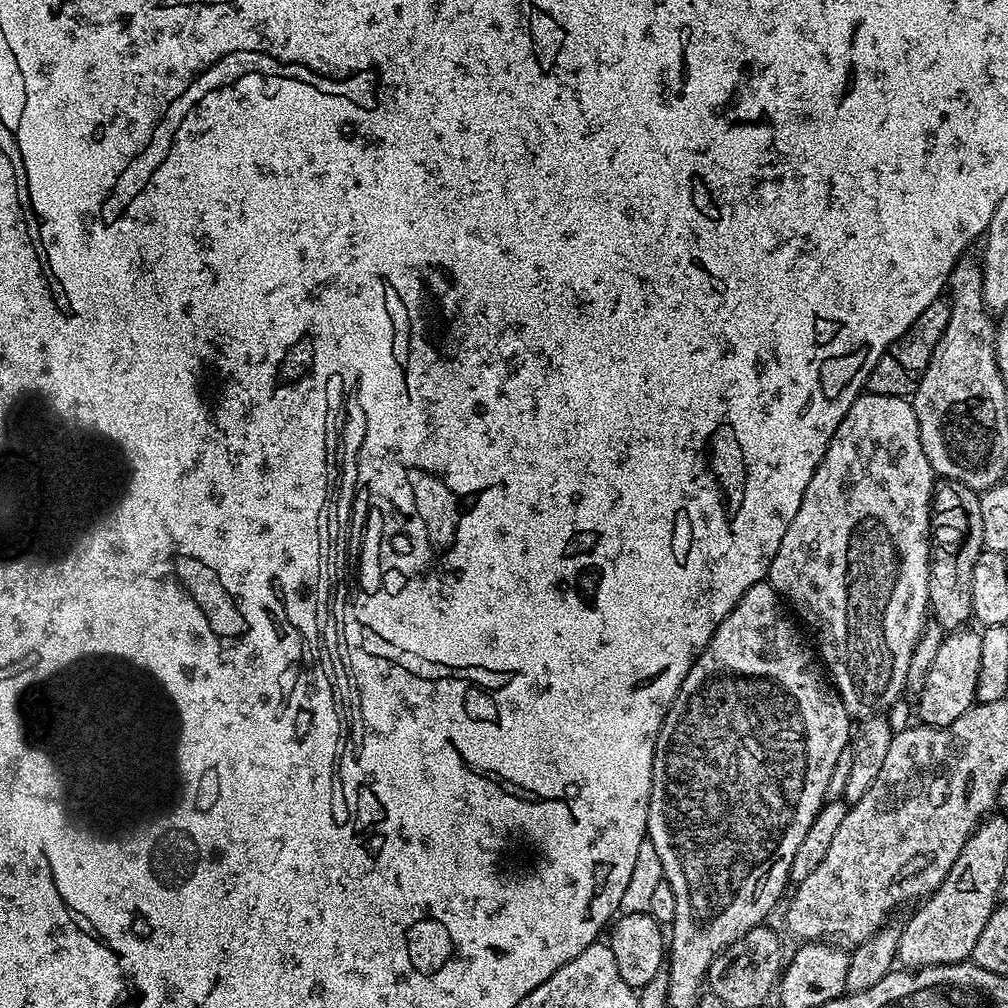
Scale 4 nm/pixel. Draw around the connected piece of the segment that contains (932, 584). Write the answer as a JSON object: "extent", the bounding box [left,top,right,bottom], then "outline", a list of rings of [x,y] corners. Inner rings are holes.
{"extent":[928,479,985,630],"outline":[[[941,479],[939,483],[935,485],[932,493],[932,527],[930,529],[930,559],[928,561],[928,603],[930,605],[930,616],[935,623],[939,624],[941,628],[945,630],[959,630],[969,623],[973,619],[972,604],[971,604],[971,586],[974,583],[974,568],[975,563],[978,562],[978,558],[985,549],[984,539],[982,538],[982,513],[979,506],[981,493],[976,492],[970,486],[962,486],[962,482],[954,482],[953,480]]]}

